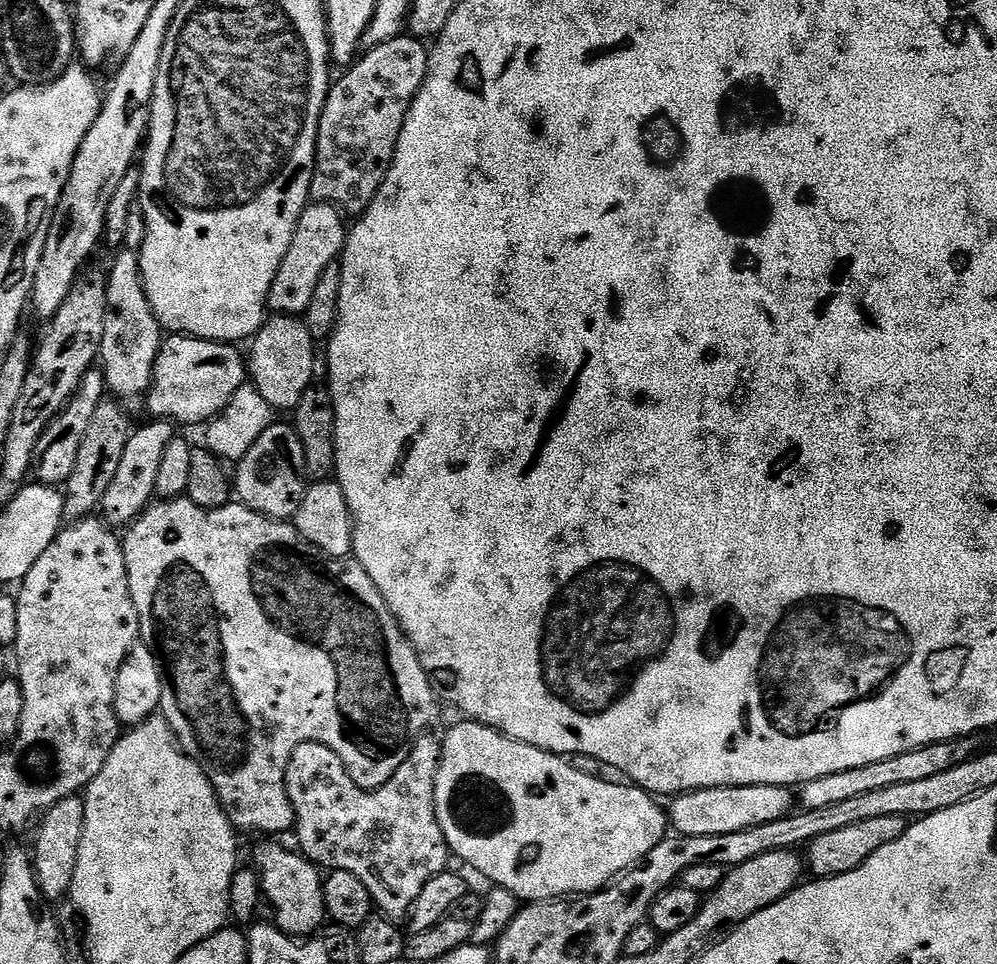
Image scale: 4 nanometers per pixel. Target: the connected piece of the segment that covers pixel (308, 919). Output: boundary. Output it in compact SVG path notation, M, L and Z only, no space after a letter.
M260 844L256 848L255 871L258 873L258 892L276 911L275 927L293 938L311 937L311 932L326 924L324 911L324 880L322 872L299 851L291 852L280 844Z

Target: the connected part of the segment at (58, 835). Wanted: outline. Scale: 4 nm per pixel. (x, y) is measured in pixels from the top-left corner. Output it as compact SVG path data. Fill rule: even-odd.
M79 795L59 800L53 808L43 813L36 832L36 845L30 848L32 869L36 871L36 885L45 901L60 900L72 891L74 866L78 862L78 846L82 842L84 801Z

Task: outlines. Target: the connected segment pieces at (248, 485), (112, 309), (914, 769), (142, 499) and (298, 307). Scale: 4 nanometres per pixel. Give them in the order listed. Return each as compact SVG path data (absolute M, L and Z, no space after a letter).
M273 422L264 431L262 438L258 438L258 442L254 442L254 446L250 446L250 450L246 450L244 457L235 465L235 499L245 504L250 511L269 516L272 520L291 521L306 491L305 477L298 464L296 469L296 464L292 461L300 455L300 439L296 436L295 427L291 423Z
M120 250L115 256L116 261L113 262L112 268L107 269L106 322L98 364L104 369L107 391L125 409L131 410L139 404L141 407L152 385L152 371L160 353L162 329L144 293L144 284L140 280L139 255L132 250Z
M976 734L960 736L956 740L927 744L906 754L886 758L882 762L870 762L870 766L858 766L854 770L838 770L838 774L826 774L822 778L814 778L799 785L799 807L803 810L819 810L873 790L883 790L885 786L898 786L902 782L919 782L922 778L931 778L934 774L954 770L954 766L962 766L962 762L971 760L981 751L980 739L981 737Z
M159 418L151 422L153 424L144 424L137 432L135 429L129 435L126 450L122 450L122 463L118 465L118 471L115 472L114 479L110 481L110 486L102 498L99 511L109 525L127 526L131 524L149 504L153 503L156 496L154 481L158 479L158 466L162 464L162 454L166 446L170 446L174 428L169 421Z
M312 202L302 210L290 238L290 250L286 250L286 258L282 258L282 266L278 266L278 274L274 274L274 282L270 286L267 307L269 313L303 317L304 311L310 306L310 298L314 298L322 270L337 263L343 253L346 239L346 223L343 219L345 217L340 210L332 204Z

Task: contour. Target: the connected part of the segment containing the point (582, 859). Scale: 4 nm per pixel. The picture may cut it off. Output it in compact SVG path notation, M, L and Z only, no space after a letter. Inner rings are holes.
M463 722L464 724L456 724L448 732L448 737L443 737L442 747L440 749L440 765L436 771L436 789L434 790L434 798L436 799L436 820L440 824L440 829L442 834L446 838L449 849L453 853L456 852L473 868L476 872L481 872L489 881L489 885L495 886L497 888L505 888L510 890L510 894L516 896L517 901L520 902L539 902L542 900L558 900L561 898L575 898L578 896L589 896L591 892L598 892L602 888L607 888L617 876L628 871L629 868L633 868L641 858L646 854L650 854L650 850L654 850L654 846L658 846L658 842L662 842L666 839L666 833L669 831L670 822L666 817L665 809L659 808L655 804L657 801L653 799L649 793L645 792L643 788L639 786L610 786L610 782L602 782L598 778L590 778L590 774L582 774L582 770L574 770L574 766L563 756L553 756L551 752L544 752L541 748L535 748L529 744L523 744L517 740L511 740L508 736L502 735L502 733L497 732L495 728L488 728L485 724L477 724L475 722Z

